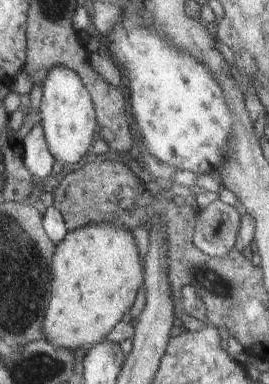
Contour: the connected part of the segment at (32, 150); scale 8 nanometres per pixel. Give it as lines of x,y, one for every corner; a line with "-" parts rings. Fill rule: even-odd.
36,124
29,130
29,133
22,140
22,144
25,168
29,168
33,176
45,178
45,176
49,176
49,172
53,168
57,170
55,166
56,160
53,158
53,154
49,152
49,148
47,148
41,124

